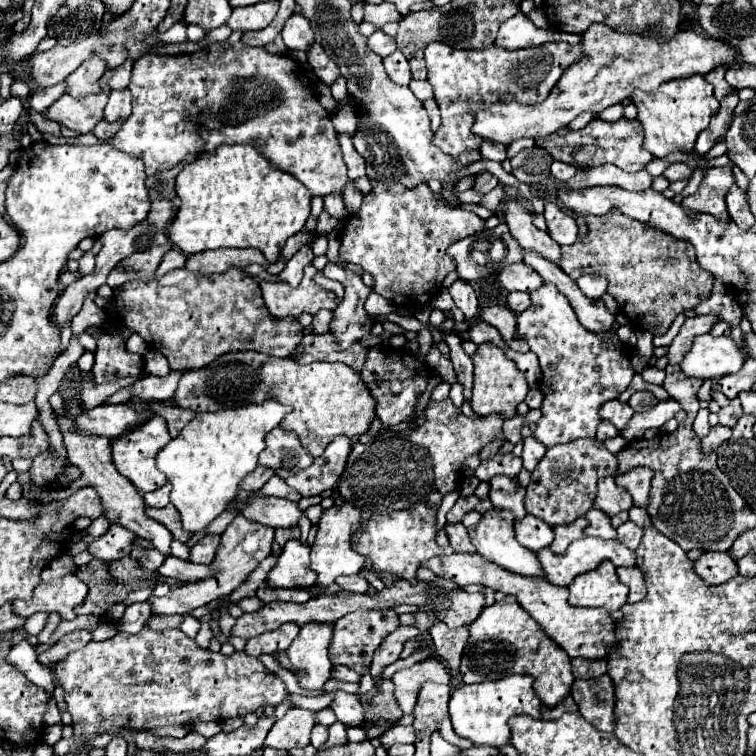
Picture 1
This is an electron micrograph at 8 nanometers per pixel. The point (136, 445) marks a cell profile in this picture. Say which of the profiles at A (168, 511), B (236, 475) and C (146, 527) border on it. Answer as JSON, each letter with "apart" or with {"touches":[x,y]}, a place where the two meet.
{"A":"apart","B":{"touches":[156,463]},"C":{"touches":[119,472]}}

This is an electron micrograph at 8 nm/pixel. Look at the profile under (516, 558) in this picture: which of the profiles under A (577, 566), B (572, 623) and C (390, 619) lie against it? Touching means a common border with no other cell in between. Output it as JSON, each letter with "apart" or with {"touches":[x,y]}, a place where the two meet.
{"A":{"touches":[540,565]},"B":{"touches":[506,569]},"C":"apart"}

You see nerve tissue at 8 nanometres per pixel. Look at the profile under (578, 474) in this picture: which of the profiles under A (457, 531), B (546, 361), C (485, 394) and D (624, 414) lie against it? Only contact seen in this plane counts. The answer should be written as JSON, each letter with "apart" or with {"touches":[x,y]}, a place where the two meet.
{"A":"apart","B":{"touches":[570,441]},"C":"apart","D":"apart"}

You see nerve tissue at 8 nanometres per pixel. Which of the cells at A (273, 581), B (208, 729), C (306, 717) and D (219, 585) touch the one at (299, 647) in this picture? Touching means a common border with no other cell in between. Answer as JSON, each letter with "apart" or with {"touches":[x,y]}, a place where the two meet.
{"A":"apart","B":"apart","C":"apart","D":"apart"}

